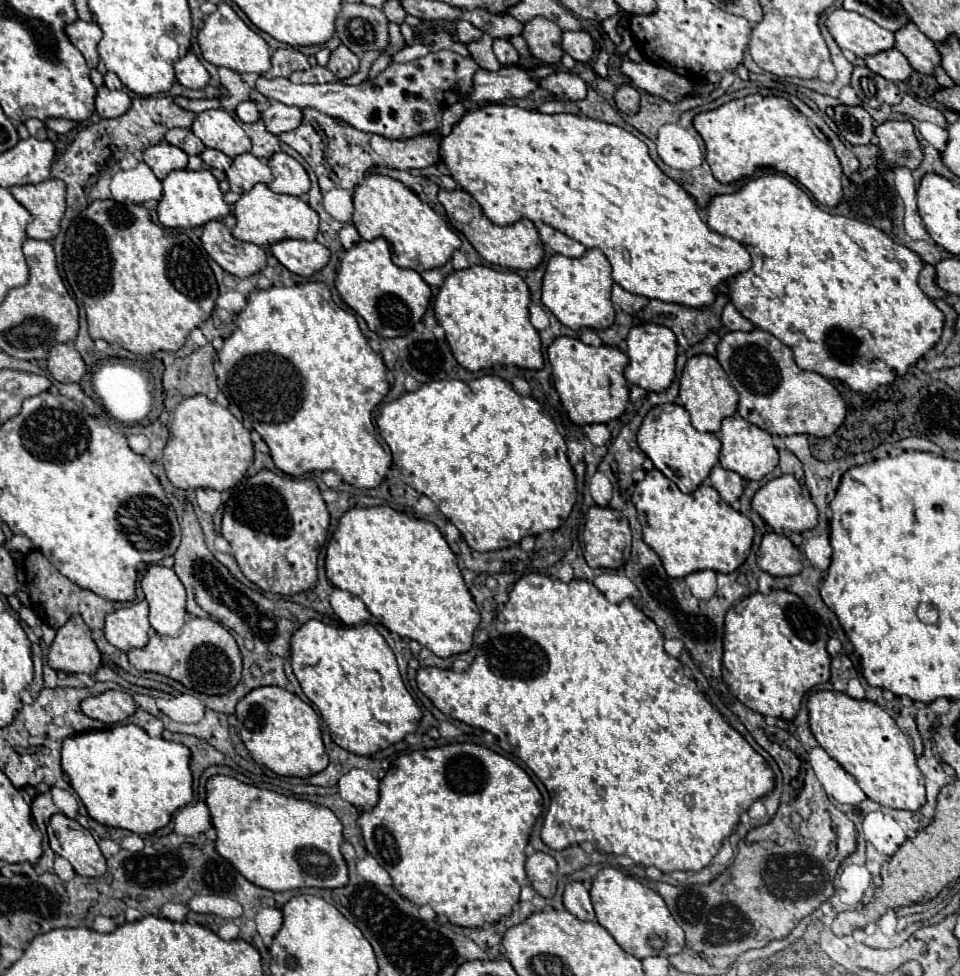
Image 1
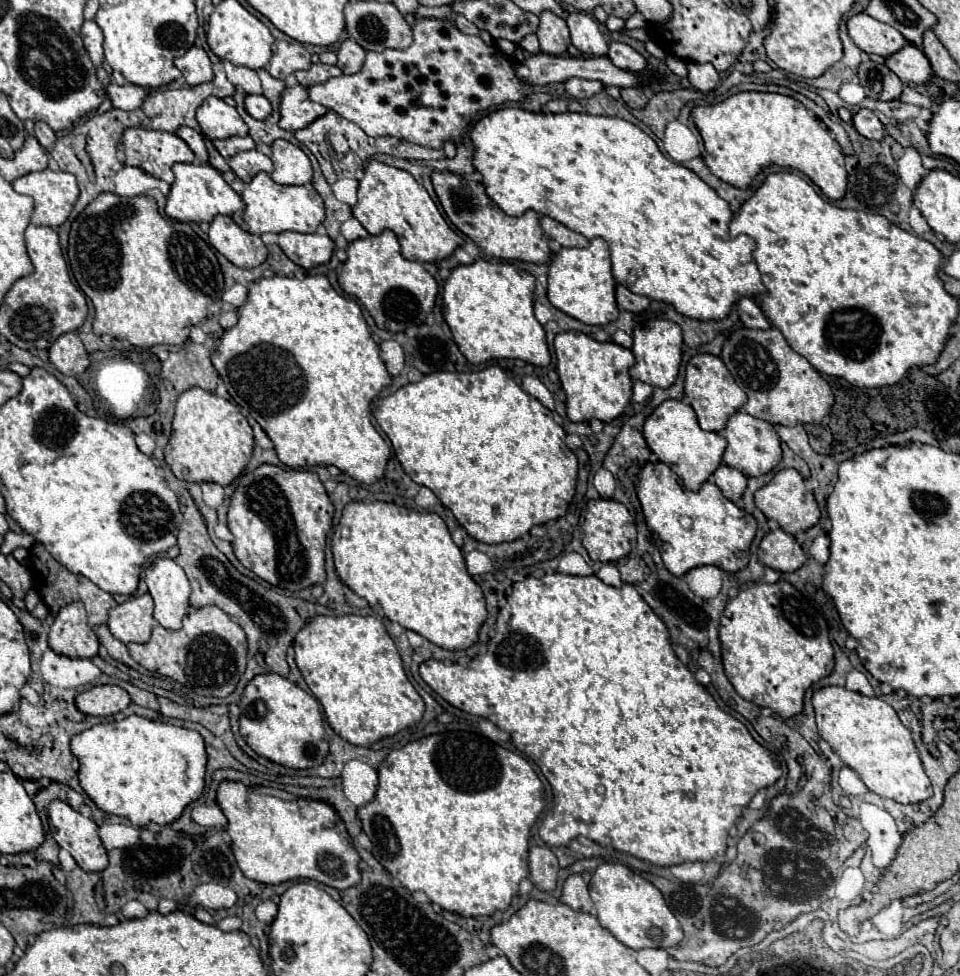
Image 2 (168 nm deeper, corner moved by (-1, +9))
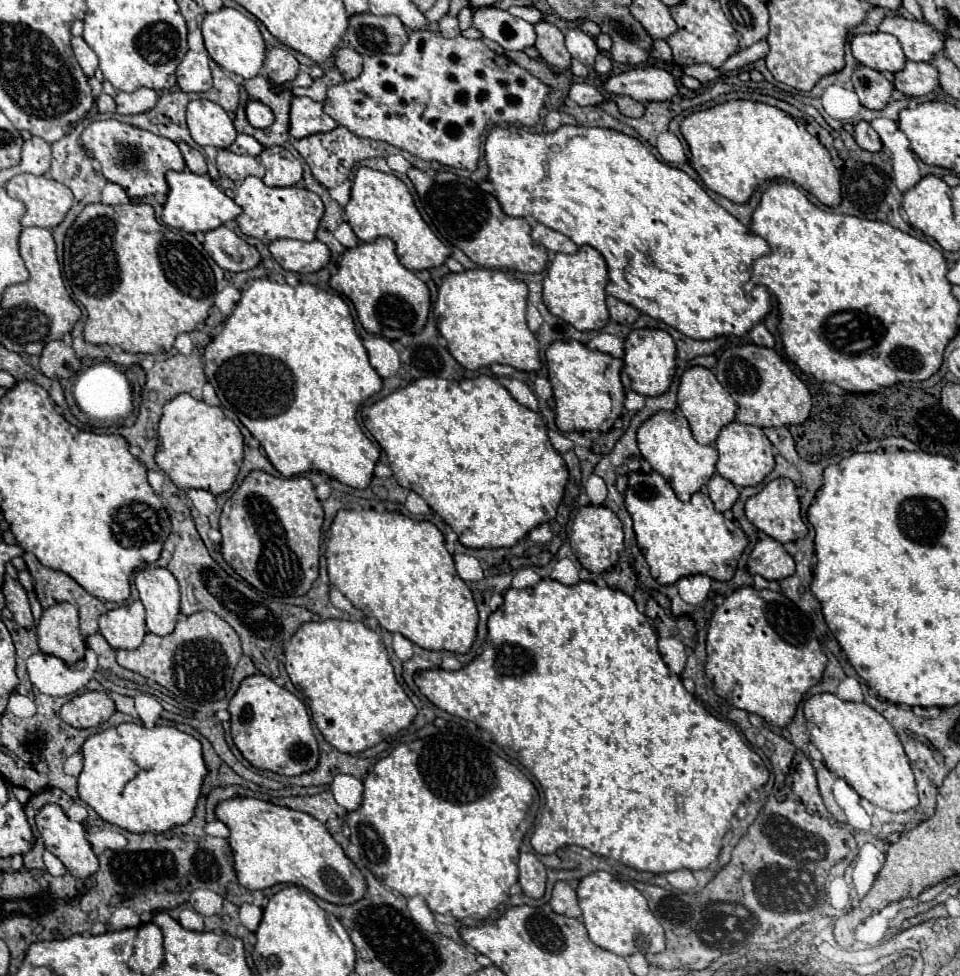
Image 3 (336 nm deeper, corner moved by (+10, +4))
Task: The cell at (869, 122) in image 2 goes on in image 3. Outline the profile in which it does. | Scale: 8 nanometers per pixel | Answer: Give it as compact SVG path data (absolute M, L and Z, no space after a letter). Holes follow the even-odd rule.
M860 120L860 122L854 124L854 138L856 138L858 146L864 148L864 150L868 150L868 152L878 152L882 148L882 142L880 142L878 134L864 120Z

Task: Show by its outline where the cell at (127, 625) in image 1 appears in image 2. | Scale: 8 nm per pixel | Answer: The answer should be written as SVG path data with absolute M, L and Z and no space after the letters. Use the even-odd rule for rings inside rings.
M149 593L131 597L109 611L109 631L123 643L147 643L153 629L153 599Z

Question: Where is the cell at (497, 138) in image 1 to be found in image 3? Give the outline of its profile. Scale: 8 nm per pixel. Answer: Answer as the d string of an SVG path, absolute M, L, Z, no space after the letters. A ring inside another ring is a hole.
M564 124L560 126L556 132L530 132L522 126L492 126L484 144L484 158L488 164L488 180L494 186L494 196L500 204L500 208L504 210L506 216L520 216L520 218L534 218L536 222L568 236L574 244L578 246L592 246L596 248L606 264L608 264L608 286L606 292L616 296L618 300L634 306L636 310L666 322L668 326L676 328L678 332L694 338L694 340L710 340L716 336L744 336L748 334L748 330L762 322L764 316L770 312L770 294L766 296L766 288L764 286L756 286L752 288L752 298L750 298L750 290L746 288L750 274L752 274L752 262L764 254L768 254L768 244L756 236L750 234L746 226L742 226L730 212L726 212L722 206L718 206L702 186L698 186L686 172L668 166L660 160L656 160L656 156L636 138L630 138L622 132L616 130L608 130L608 128L586 128L586 126L570 126Z

